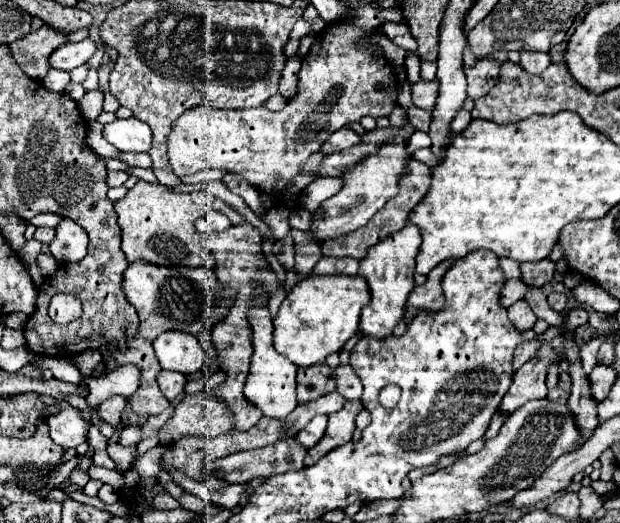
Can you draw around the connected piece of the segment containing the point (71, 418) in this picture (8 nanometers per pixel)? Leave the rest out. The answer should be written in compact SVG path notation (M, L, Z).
M44 394L40 395L40 400L45 404L58 405L62 408L60 414L46 418L46 424L50 426L50 438L64 450L70 450L70 448L76 448L78 444L82 444L86 424L84 424L84 420L80 420L78 410L66 402L56 401L51 396Z

